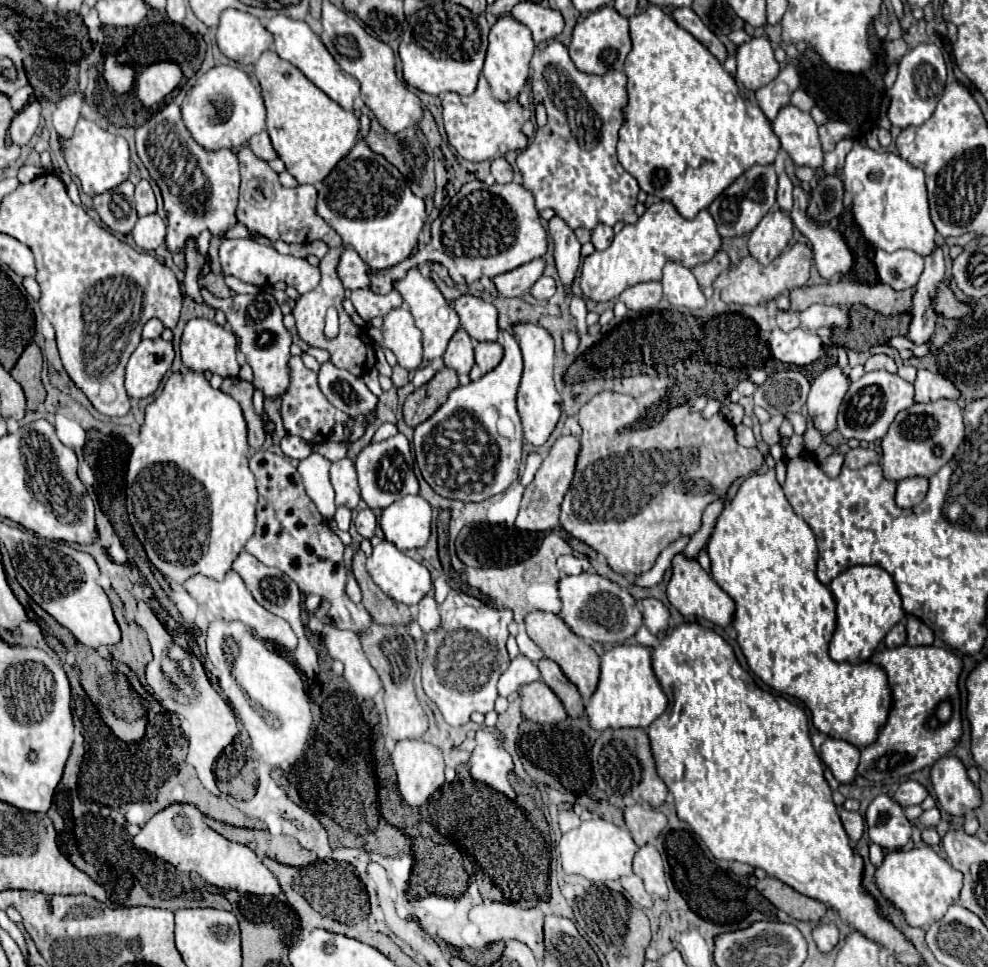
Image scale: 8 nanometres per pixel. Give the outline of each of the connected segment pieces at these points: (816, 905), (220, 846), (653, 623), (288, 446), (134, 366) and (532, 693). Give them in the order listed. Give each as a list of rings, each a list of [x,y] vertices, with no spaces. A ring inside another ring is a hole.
[[[764,877],[764,879],[754,879],[754,887],[778,909],[784,909],[790,917],[800,919],[800,921],[820,921],[826,913],[826,905],[818,899],[806,897],[792,889],[790,885],[774,879],[774,877]]]
[[[174,803],[166,809],[158,811],[132,839],[136,849],[144,849],[154,853],[156,857],[172,863],[180,871],[196,871],[202,879],[218,889],[236,889],[240,893],[256,893],[256,895],[276,895],[280,893],[280,885],[276,877],[264,867],[258,855],[240,843],[232,843],[218,835],[204,823],[204,815],[196,805]]]
[[[648,597],[648,599],[642,599],[642,605],[644,605],[644,625],[650,629],[652,635],[658,635],[662,631],[668,629],[668,607],[664,607],[662,601],[654,599],[654,597]]]
[[[286,435],[286,437],[282,439],[280,449],[284,451],[286,457],[290,457],[290,459],[294,459],[294,461],[302,461],[302,459],[306,459],[306,457],[312,453],[312,447],[310,447],[304,439],[292,437],[292,435]]]
[[[161,337],[142,339],[126,365],[126,391],[130,397],[142,399],[152,395],[174,359],[172,343]]]
[[[532,681],[520,687],[522,715],[534,723],[558,723],[566,719],[564,705],[542,681]]]

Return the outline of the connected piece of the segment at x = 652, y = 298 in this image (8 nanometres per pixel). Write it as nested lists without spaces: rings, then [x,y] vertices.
[[[658,281],[638,283],[620,295],[620,301],[626,303],[626,307],[632,311],[650,311],[660,303],[660,299],[662,299],[662,285]]]

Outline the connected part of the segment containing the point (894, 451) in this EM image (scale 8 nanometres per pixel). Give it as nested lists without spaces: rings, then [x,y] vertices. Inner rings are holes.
[[[940,399],[936,403],[914,403],[910,409],[904,409],[896,415],[886,437],[882,439],[882,469],[884,475],[892,481],[902,481],[906,477],[922,475],[932,477],[940,467],[944,467],[958,445],[964,439],[962,409],[956,401]]]

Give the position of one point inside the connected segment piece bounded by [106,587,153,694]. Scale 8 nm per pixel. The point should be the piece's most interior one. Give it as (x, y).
(134, 649)

